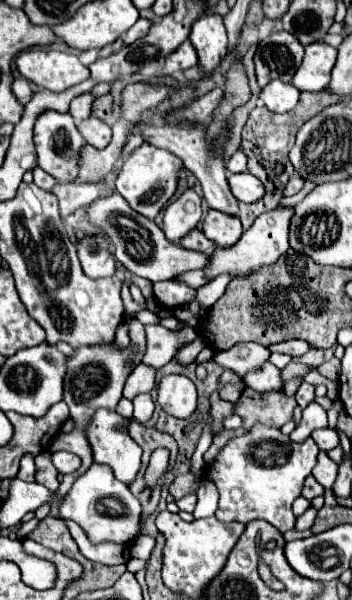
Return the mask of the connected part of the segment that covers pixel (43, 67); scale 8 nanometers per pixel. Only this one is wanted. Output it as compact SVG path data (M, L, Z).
M54 50L22 52L16 58L16 68L38 88L52 92L62 92L74 84L84 82L90 76L88 68L78 60L78 56Z

